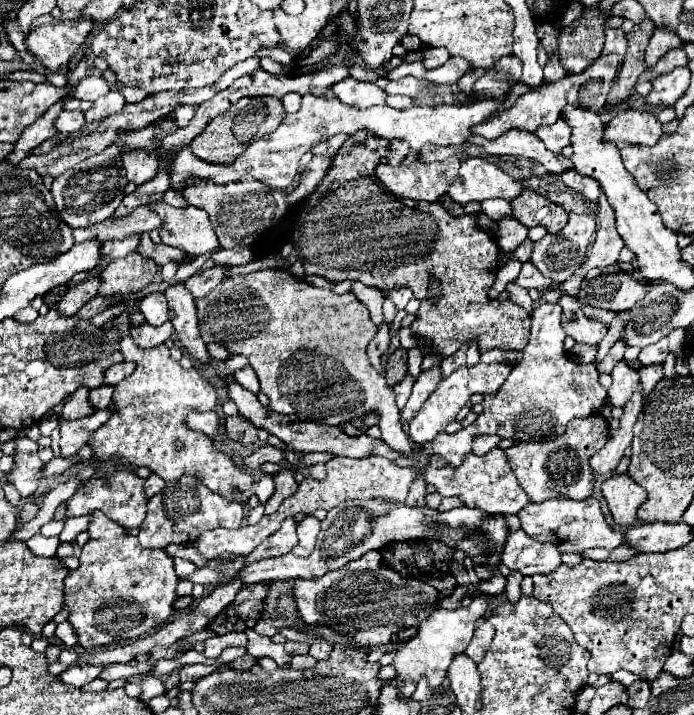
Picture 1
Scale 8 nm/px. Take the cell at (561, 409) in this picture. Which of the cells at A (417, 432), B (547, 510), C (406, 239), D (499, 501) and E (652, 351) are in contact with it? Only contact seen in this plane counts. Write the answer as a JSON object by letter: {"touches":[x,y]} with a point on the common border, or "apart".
{"A":{"touches":[502,384]},"B":"apart","C":{"touches":[530,333]},"D":{"touches":[460,462]},"E":"apart"}

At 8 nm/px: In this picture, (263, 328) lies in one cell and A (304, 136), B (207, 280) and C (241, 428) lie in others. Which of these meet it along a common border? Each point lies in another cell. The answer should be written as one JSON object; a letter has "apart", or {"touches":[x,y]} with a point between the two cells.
{"A":"apart","B":{"touches":[212,288]},"C":"apart"}

